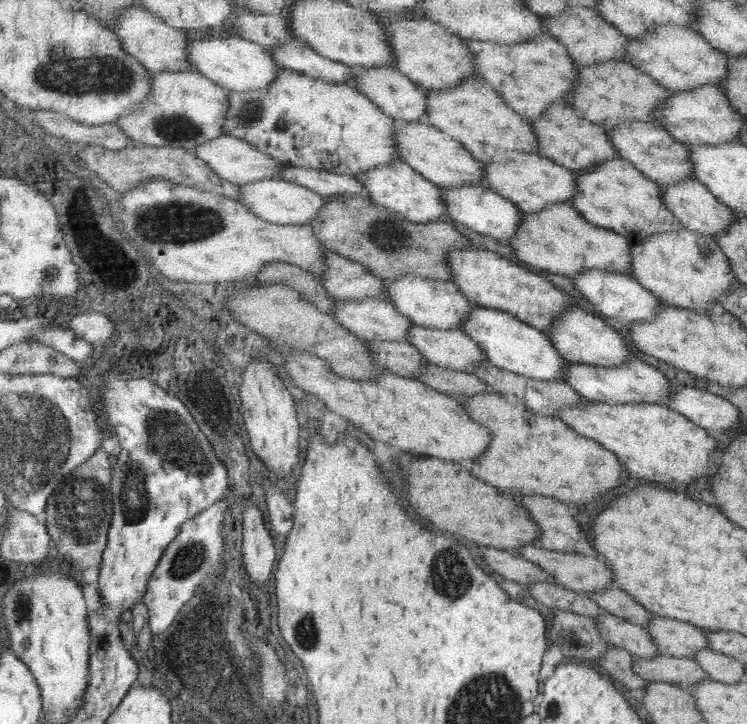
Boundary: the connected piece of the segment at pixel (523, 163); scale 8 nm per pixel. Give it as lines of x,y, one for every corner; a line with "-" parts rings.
513,151
503,162
489,162
486,166
486,184
491,190
512,200
525,212
541,212
558,202
569,203
578,193
578,176
575,172
561,166
539,153

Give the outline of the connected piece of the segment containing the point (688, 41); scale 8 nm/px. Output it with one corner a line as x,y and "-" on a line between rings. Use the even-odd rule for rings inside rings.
675,24
659,25
644,36
630,37
627,58
671,92
718,84
728,73
729,58
725,53
712,47
692,27

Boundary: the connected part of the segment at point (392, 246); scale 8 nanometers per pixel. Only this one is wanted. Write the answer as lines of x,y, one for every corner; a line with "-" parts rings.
361,191
358,194
333,195
328,200
317,218
311,223
314,226
316,237
322,240
329,251
339,253
372,268
376,272
376,276
381,279
392,282
401,275
411,274
425,279
451,280
452,270
448,264
450,250
472,248
472,245
469,245
469,238
461,234
459,229
457,230
455,223
446,220
446,224
433,224
433,234
429,234
429,226
421,226
422,222
410,221
391,209
379,206
370,201
367,195

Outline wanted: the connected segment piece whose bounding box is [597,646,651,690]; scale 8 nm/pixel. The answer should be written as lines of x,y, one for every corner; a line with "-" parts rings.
613,646
605,656
597,658
597,660
611,678
622,682
628,689
645,690
651,682
635,672
634,664
637,658
638,656
635,656
630,650

